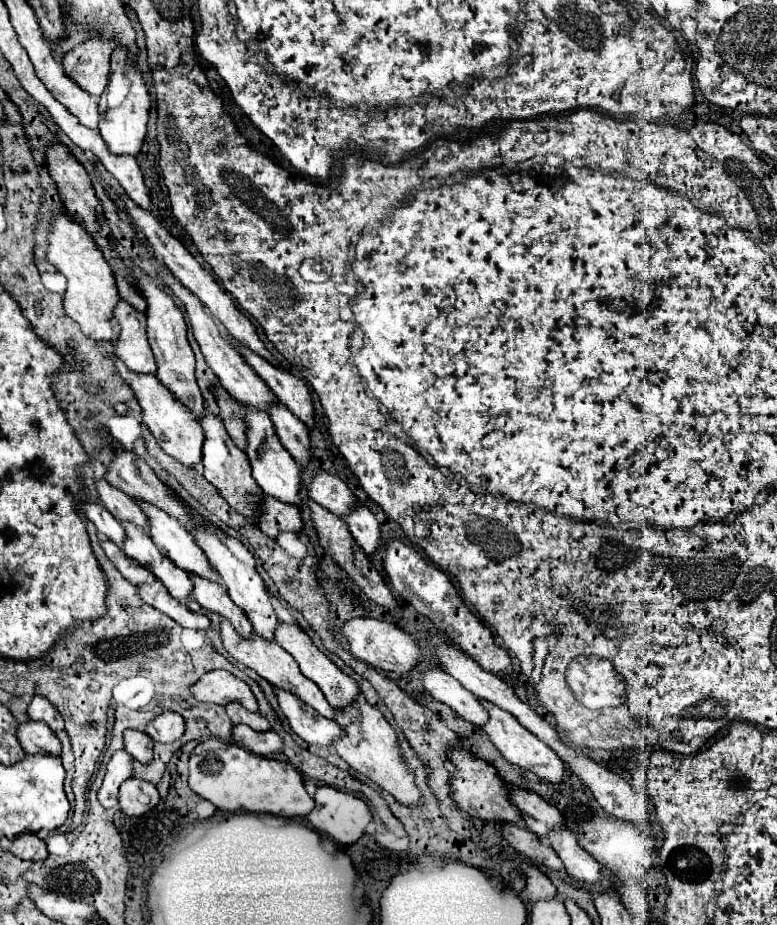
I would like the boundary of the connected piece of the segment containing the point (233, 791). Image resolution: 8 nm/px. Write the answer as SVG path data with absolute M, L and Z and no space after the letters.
M205 740L199 744L189 758L189 786L195 794L213 802L219 810L227 812L267 812L283 818L305 816L313 810L315 802L303 786L299 770L289 762L263 758L243 750L235 744L217 740Z

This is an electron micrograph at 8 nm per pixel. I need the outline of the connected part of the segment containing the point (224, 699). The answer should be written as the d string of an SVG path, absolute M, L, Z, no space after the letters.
M213 670L213 672L203 674L191 686L191 694L199 702L221 704L221 706L225 706L229 702L239 702L247 710L257 712L257 700L253 696L253 692L249 690L249 686L225 670Z

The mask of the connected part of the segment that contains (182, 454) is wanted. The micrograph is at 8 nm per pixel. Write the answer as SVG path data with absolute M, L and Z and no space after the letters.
M115 358L115 366L117 366L117 372L135 390L135 396L137 396L141 408L143 408L143 422L149 426L157 444L169 456L179 460L183 466L195 468L203 458L201 448L203 448L203 442L205 442L205 434L203 434L203 428L197 422L193 422L193 418L189 418L189 410L185 410L185 406L181 406L181 402L177 402L173 398L173 394L169 394L169 390L165 390L165 386L161 386L161 382L155 376L133 374L129 368L125 368L125 364L119 358Z

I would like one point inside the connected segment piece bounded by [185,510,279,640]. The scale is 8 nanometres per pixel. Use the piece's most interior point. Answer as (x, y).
(234, 563)

